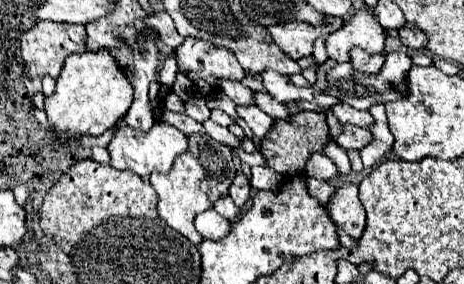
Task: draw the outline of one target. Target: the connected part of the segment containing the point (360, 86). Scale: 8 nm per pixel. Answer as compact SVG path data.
M389 53L385 57L385 65L381 67L379 73L367 75L357 71L351 63L337 63L333 69L327 71L327 81L329 81L329 95L339 97L343 103L355 107L355 109L369 109L371 105L385 105L387 101L395 101L397 97L407 97L407 73L411 69L413 61L403 55L403 53Z

